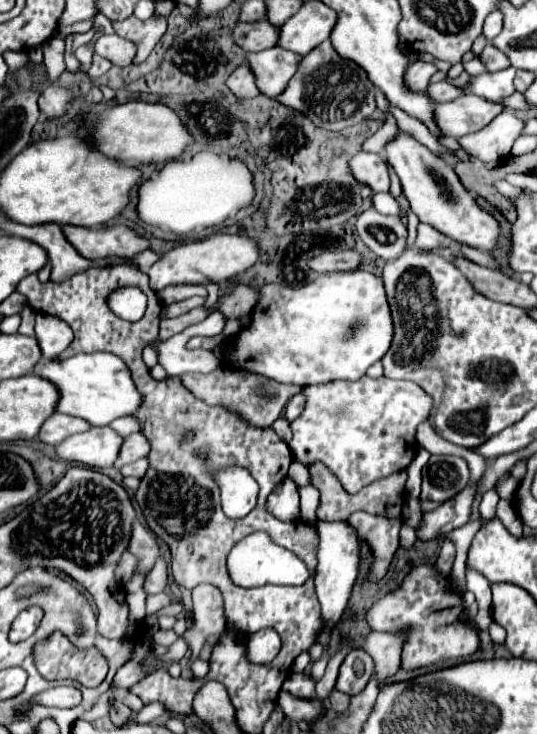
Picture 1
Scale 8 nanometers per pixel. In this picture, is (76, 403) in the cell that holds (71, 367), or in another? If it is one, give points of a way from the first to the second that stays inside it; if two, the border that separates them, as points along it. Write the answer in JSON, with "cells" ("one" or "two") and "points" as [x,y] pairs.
{"cells":"one","points":[[77,403]]}

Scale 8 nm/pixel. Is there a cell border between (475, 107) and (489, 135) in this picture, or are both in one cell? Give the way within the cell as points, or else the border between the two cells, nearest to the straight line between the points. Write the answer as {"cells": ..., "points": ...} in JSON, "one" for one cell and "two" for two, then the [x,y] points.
{"cells":"two","points":[[458,139],[466,134],[481,130],[490,122],[493,122],[494,118],[504,110]]}

